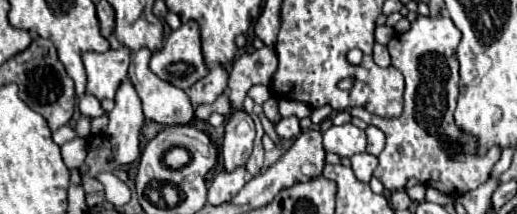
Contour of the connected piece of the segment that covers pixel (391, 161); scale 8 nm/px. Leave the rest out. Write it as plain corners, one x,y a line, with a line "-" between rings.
421,16
403,34
397,34
387,44
391,64
405,76
405,108
399,118
381,118
363,108
351,108
349,114
367,124
381,128
387,136
387,146
379,154
375,176
387,190
403,190
409,178
431,184
439,192
453,198
481,186
489,176
501,150
489,148
485,156
471,156
475,144
455,128
453,112
459,96
459,60
457,46
461,40
459,28
449,16

